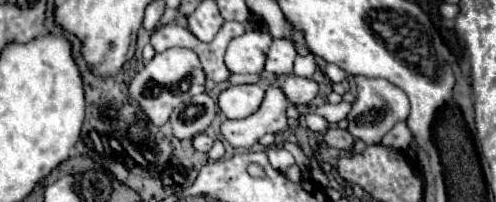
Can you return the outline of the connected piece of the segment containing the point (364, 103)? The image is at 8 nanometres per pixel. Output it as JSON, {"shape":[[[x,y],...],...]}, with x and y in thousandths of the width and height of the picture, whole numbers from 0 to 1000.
{"shape":[[[716,381],[720,421],[720,520],[700,569],[704,649],[712,678],[736,698],[740,718],[756,718],[772,688],[772,668],[800,609],[821,589],[825,569],[825,490],[821,470],[780,391],[744,391],[744,381]]]}

